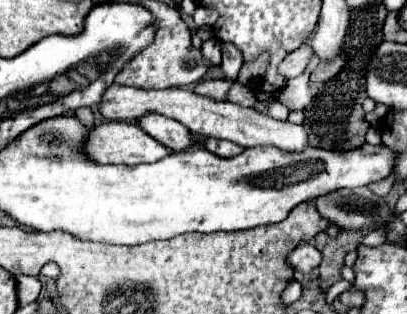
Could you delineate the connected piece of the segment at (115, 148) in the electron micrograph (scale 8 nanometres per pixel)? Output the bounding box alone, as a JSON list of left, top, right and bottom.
[82,122,170,164]

